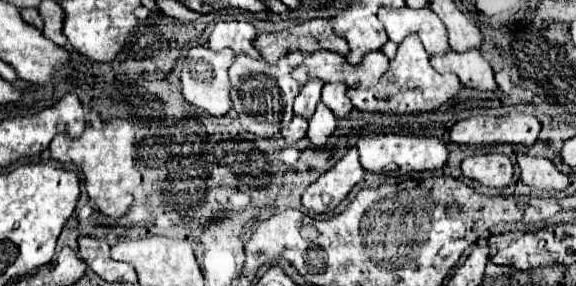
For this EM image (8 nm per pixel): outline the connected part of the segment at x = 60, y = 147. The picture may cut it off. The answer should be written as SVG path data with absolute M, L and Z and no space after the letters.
M109 120L107 124L103 124L101 130L87 126L83 136L77 140L59 134L53 138L49 150L51 158L65 164L75 164L81 170L85 190L93 206L101 214L117 220L129 210L133 202L133 190L141 184L141 174L137 172L133 162L133 142L135 142L135 132L127 120Z

